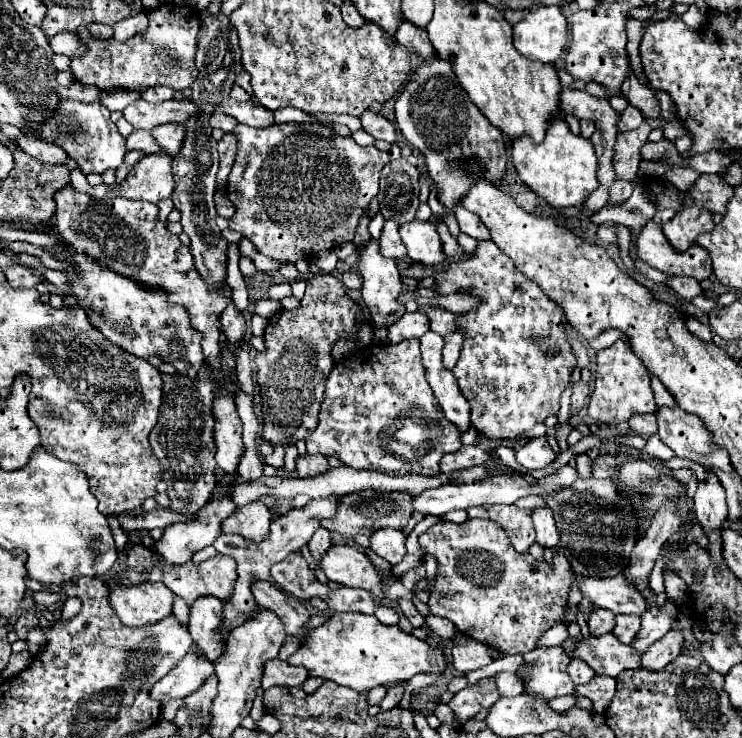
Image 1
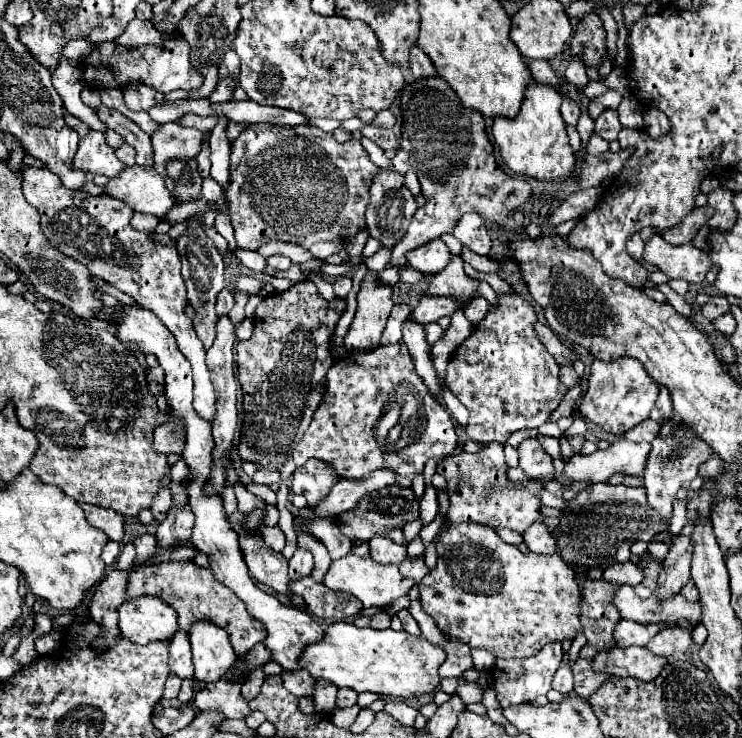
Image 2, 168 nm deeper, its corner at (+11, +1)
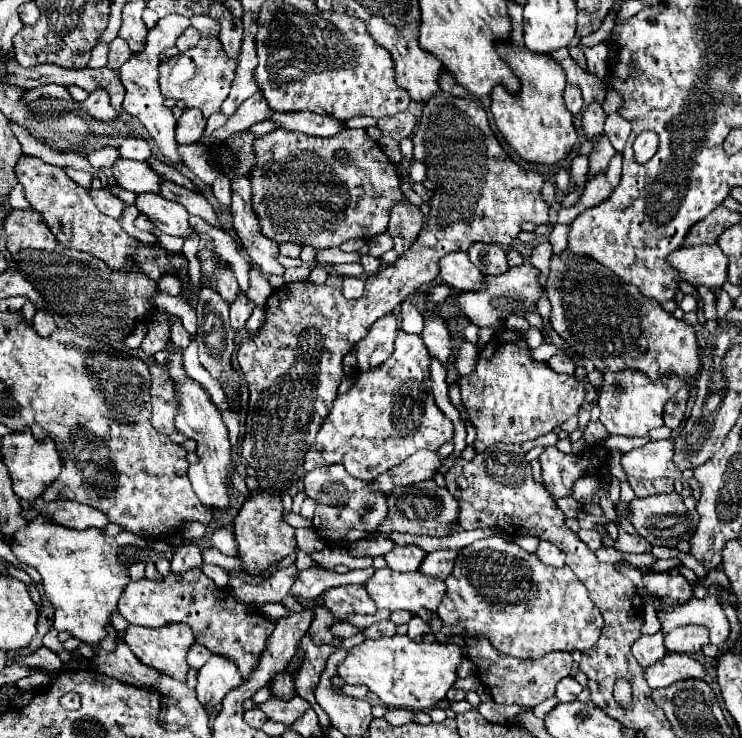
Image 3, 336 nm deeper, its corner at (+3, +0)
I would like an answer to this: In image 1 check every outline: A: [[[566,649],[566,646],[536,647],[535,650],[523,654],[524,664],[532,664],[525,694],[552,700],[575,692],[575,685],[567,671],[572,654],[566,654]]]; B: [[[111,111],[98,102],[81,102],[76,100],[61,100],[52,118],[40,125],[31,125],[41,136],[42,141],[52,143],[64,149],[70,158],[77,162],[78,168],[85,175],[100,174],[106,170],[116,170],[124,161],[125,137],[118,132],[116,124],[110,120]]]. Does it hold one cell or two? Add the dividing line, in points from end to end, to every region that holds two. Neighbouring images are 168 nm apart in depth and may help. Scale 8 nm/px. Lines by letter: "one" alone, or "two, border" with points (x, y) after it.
A: one
B: one

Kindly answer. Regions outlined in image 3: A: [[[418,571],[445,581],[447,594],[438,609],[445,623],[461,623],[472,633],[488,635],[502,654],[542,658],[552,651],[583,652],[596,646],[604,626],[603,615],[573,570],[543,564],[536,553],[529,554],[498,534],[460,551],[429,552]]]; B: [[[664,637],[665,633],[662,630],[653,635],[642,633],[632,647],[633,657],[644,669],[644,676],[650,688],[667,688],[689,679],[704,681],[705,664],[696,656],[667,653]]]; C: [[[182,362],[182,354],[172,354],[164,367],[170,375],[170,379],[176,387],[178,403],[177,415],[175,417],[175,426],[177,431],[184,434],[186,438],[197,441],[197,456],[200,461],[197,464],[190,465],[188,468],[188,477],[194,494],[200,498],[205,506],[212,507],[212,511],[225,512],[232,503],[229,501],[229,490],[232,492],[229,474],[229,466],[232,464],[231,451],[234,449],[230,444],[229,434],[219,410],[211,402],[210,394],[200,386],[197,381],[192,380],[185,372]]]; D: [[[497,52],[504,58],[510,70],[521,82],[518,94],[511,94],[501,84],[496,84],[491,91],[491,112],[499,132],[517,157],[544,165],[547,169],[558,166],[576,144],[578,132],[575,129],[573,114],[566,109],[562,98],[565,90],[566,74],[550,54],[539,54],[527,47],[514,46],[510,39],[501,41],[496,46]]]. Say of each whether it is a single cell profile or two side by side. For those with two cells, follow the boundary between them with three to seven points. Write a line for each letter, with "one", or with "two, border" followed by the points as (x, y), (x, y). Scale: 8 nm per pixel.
A: two, border (460, 551), (454, 561), (450, 574), (445, 580)
B: two, border (667, 654), (655, 663), (644, 669)
C: one
D: one

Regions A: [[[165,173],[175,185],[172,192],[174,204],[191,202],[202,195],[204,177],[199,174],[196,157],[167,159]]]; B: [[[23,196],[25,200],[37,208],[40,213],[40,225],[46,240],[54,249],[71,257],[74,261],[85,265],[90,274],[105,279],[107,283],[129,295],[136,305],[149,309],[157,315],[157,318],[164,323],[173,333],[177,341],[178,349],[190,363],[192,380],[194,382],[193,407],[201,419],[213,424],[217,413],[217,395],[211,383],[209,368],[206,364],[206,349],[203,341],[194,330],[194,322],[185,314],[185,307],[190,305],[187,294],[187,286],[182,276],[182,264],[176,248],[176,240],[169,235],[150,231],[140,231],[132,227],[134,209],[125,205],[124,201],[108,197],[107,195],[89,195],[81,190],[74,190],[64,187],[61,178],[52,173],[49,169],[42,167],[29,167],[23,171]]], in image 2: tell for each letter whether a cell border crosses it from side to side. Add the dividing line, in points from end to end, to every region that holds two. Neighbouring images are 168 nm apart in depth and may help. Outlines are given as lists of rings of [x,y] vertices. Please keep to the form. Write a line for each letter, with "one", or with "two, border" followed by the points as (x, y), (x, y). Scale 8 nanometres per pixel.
A: one
B: one

